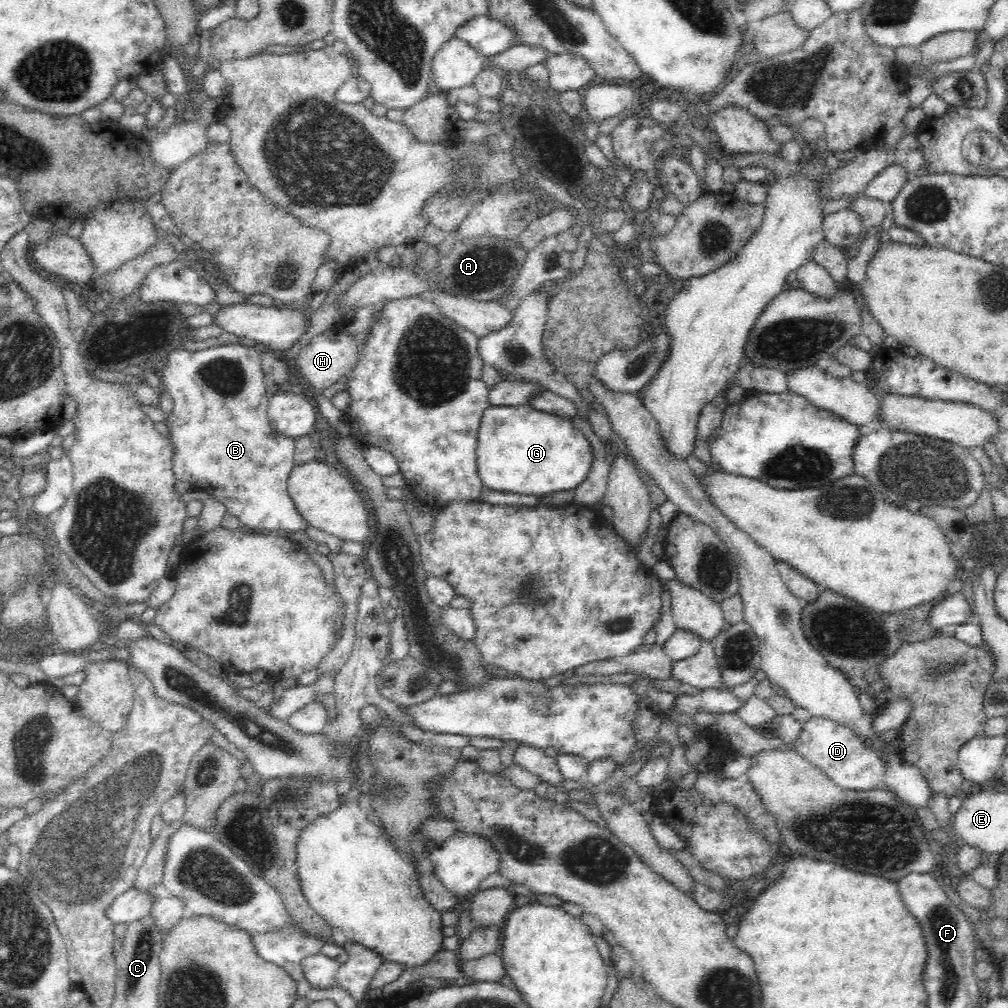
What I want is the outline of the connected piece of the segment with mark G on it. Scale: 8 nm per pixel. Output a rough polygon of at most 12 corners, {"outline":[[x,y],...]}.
{"outline":[[543,389],[490,406],[477,434],[485,488],[572,491],[593,448],[570,400]]}

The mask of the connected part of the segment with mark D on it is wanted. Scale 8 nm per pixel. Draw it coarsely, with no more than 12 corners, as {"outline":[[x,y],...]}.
{"outline":[[822,716],[800,724],[793,750],[834,784],[884,786],[877,750]]}

